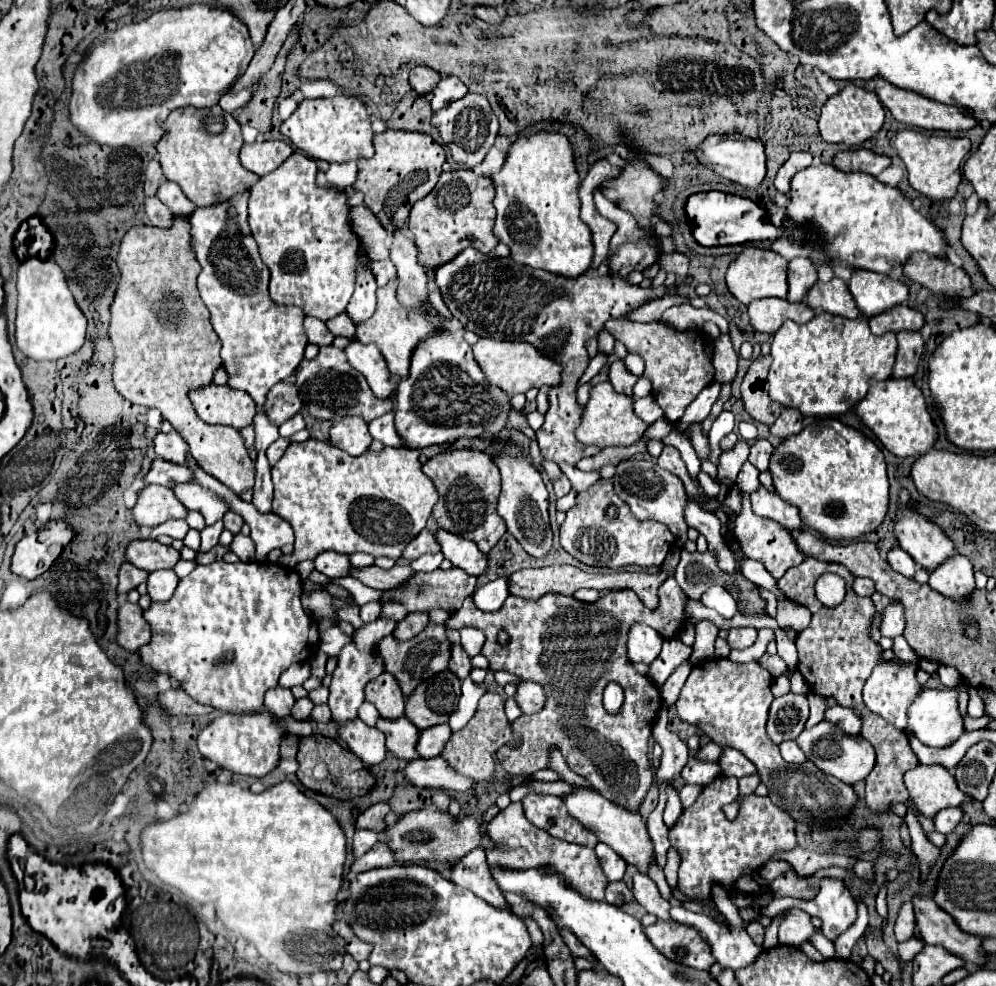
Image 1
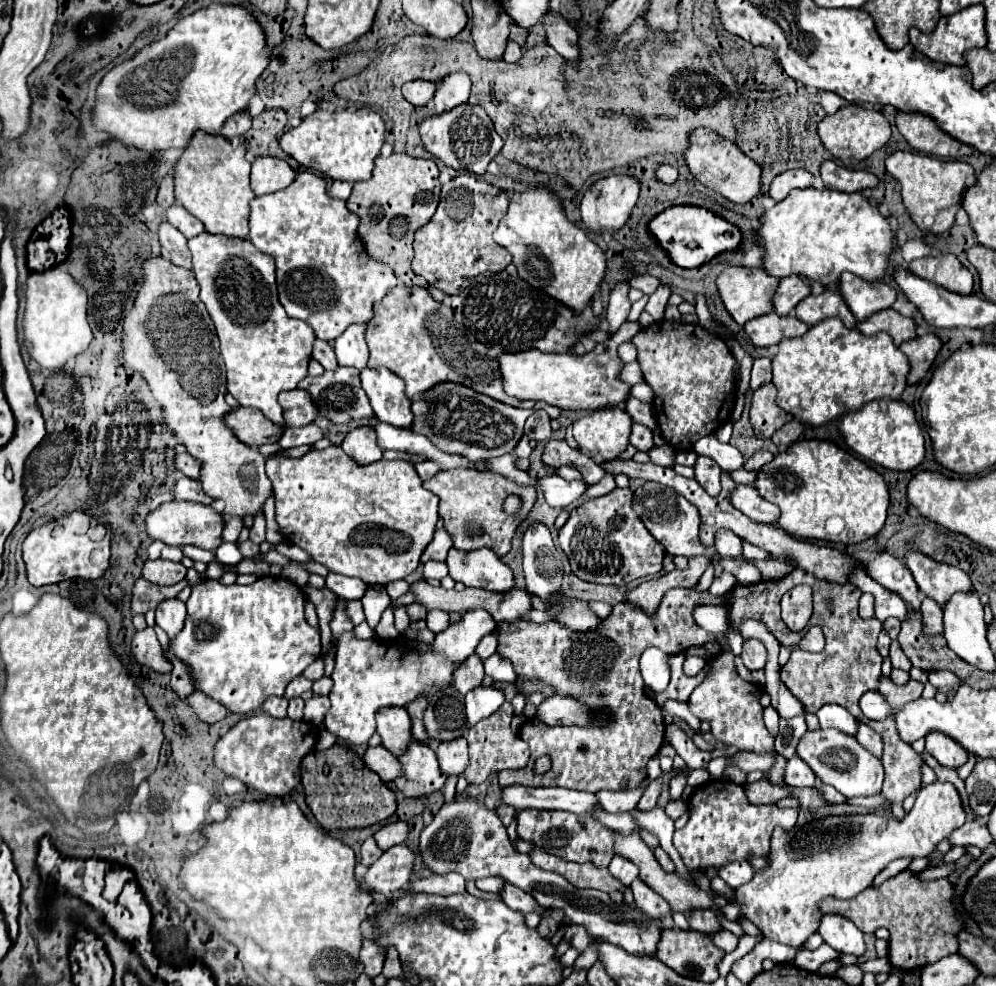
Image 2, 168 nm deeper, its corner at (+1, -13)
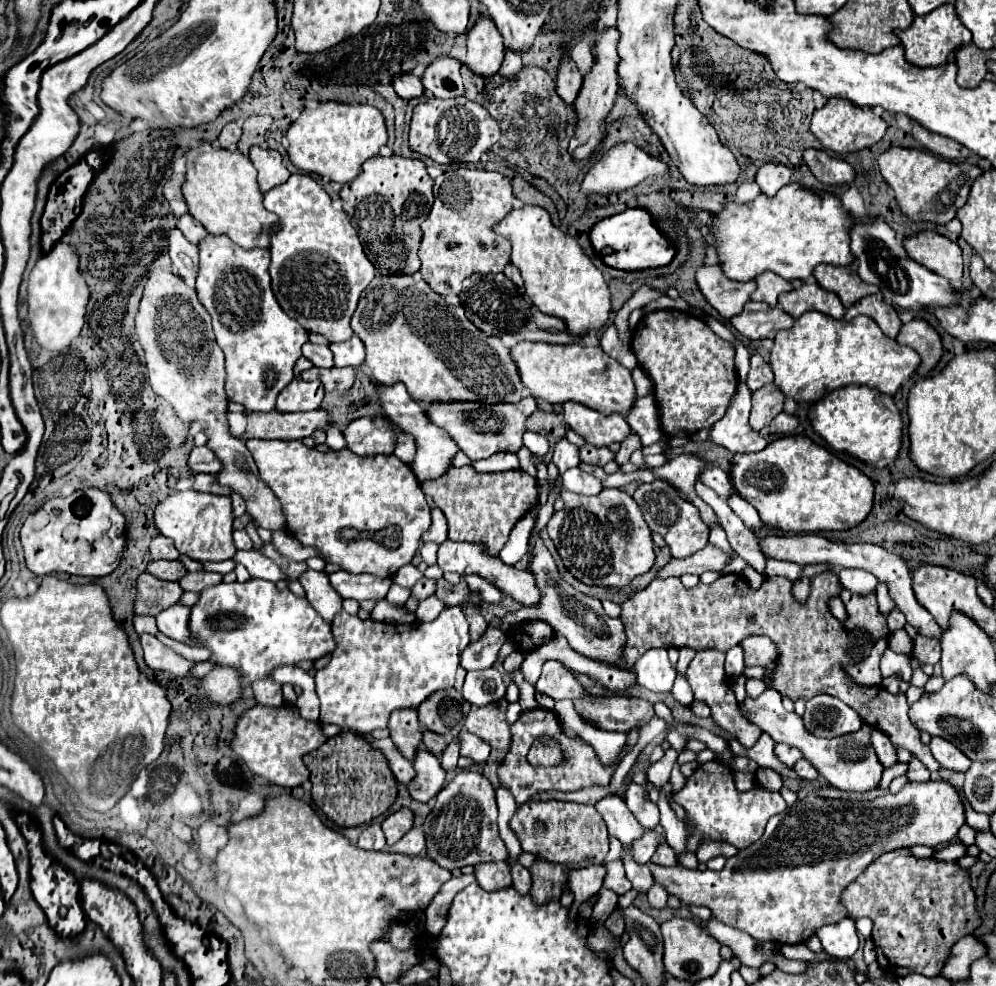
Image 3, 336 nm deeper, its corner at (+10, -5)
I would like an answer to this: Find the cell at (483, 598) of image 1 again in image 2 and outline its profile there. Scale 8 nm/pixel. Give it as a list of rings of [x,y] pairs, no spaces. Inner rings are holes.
[[[483,609],[467,611],[461,621],[437,633],[433,643],[425,651],[399,647],[397,643],[381,643],[381,639],[357,639],[353,631],[343,633],[337,641],[335,671],[331,675],[333,689],[329,691],[331,707],[325,715],[327,731],[335,733],[341,743],[361,745],[371,739],[377,731],[375,715],[381,707],[405,707],[419,697],[427,697],[431,691],[445,687],[429,685],[453,685],[453,671],[475,653],[479,641],[489,635],[497,623]]]

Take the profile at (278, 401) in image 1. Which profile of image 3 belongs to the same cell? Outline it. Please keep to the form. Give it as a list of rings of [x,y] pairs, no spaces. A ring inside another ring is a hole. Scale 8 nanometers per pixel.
[[[294,379],[288,387],[280,391],[276,411],[282,411],[282,413],[314,411],[320,407],[322,397],[324,397],[324,387],[320,385],[320,381]]]

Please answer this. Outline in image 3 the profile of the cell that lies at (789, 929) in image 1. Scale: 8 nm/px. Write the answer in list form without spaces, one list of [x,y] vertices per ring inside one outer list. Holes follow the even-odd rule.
[[[924,781],[924,783],[906,783],[896,795],[876,797],[872,801],[844,801],[844,799],[822,799],[808,795],[800,799],[786,811],[774,815],[760,837],[750,847],[738,851],[730,857],[722,871],[700,871],[686,869],[680,865],[662,867],[648,863],[652,877],[662,885],[668,895],[674,895],[684,905],[704,905],[712,909],[712,917],[718,921],[746,931],[758,941],[774,943],[806,943],[820,925],[836,923],[846,917],[844,905],[840,905],[840,893],[882,853],[910,847],[926,845],[936,847],[944,845],[956,837],[958,829],[964,825],[964,805],[956,789],[948,781]]]

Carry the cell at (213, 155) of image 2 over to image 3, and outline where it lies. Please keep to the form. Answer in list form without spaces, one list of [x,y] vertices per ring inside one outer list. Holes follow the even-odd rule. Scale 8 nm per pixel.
[[[208,141],[186,151],[186,181],[182,195],[190,215],[204,225],[208,233],[224,233],[240,247],[268,247],[268,225],[276,215],[262,205],[262,193],[256,183],[256,169],[246,155],[230,149],[214,149]]]

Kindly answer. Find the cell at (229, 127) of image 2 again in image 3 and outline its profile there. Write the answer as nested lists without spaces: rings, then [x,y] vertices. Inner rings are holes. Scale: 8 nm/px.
[[[232,121],[232,123],[224,125],[224,129],[222,129],[220,137],[218,137],[220,147],[224,147],[224,149],[234,147],[234,145],[238,143],[238,139],[240,139],[240,133],[242,133],[242,129],[240,129],[240,125],[238,125],[238,123],[234,123],[234,121]]]

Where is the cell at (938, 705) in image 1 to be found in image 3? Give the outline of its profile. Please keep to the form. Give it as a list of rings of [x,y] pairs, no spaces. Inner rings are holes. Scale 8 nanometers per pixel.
[[[932,737],[930,751],[932,751],[934,759],[946,769],[966,771],[968,765],[972,763],[968,757],[964,757],[964,753],[960,753],[960,749],[956,749],[956,745],[952,745],[950,741],[944,741],[942,737]]]

